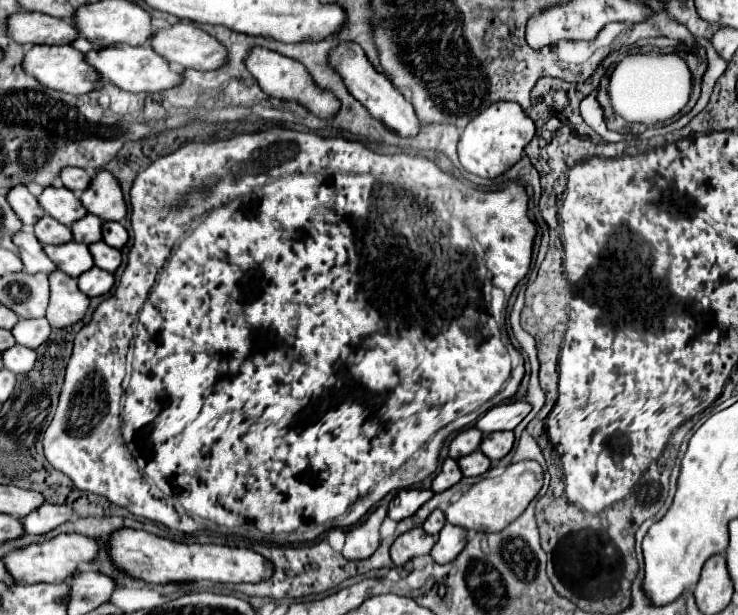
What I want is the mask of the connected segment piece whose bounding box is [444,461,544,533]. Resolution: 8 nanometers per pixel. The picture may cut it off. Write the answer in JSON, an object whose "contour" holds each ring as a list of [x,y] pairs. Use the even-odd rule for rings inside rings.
{"contour":[[[520,461],[506,467],[506,471],[498,477],[486,477],[472,485],[456,503],[452,503],[444,515],[448,523],[462,527],[462,529],[474,529],[474,531],[502,531],[508,527],[518,515],[524,513],[528,503],[538,495],[542,487],[542,467],[536,461]]]}

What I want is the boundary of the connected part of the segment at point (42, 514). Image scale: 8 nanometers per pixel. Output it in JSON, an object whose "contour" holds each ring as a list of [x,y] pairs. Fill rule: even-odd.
{"contour":[[[42,503],[36,511],[32,511],[26,517],[20,517],[20,523],[26,533],[32,535],[42,535],[48,533],[50,529],[70,521],[74,517],[72,509],[66,505],[52,505],[52,503]]]}

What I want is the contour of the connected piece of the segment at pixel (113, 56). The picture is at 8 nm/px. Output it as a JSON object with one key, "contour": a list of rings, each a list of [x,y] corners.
{"contour":[[[144,43],[144,47],[130,47],[130,45],[112,45],[112,47],[102,47],[102,49],[92,49],[84,55],[86,63],[90,67],[96,69],[96,73],[110,81],[112,85],[130,91],[130,93],[156,93],[156,91],[164,91],[168,87],[174,87],[176,83],[180,83],[180,73],[172,71],[168,67],[168,63],[156,55],[152,51],[152,47],[148,43]]]}

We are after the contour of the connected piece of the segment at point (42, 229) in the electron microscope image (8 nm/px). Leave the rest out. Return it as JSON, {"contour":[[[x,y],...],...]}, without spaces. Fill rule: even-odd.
{"contour":[[[44,215],[36,225],[34,225],[34,233],[38,237],[38,241],[42,245],[64,245],[68,241],[72,241],[72,233],[66,225],[56,223],[56,219],[52,219],[50,215]]]}

